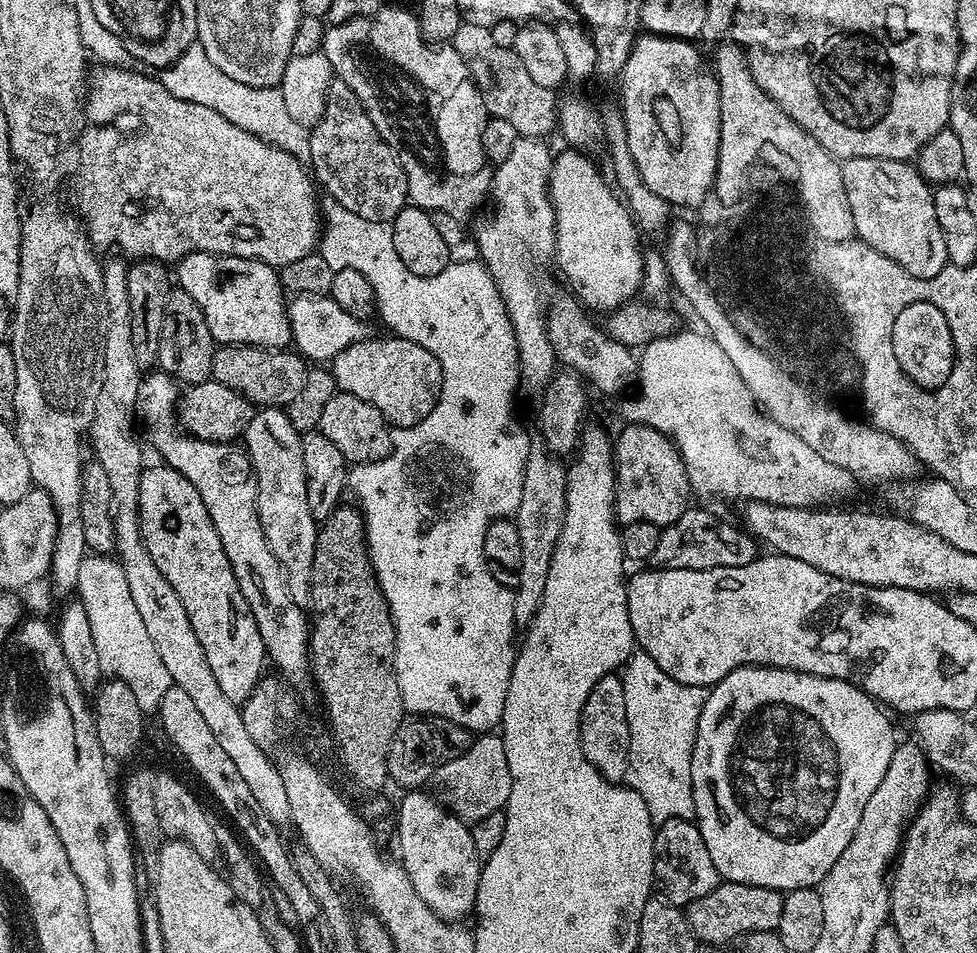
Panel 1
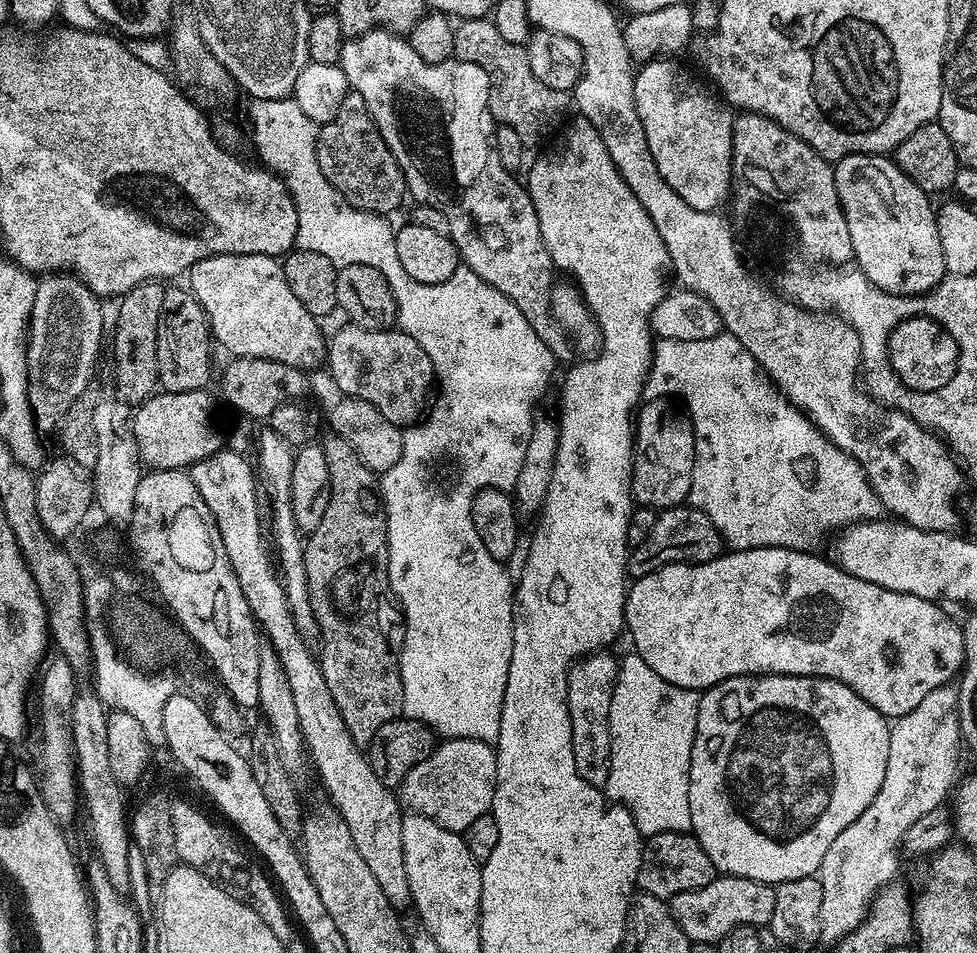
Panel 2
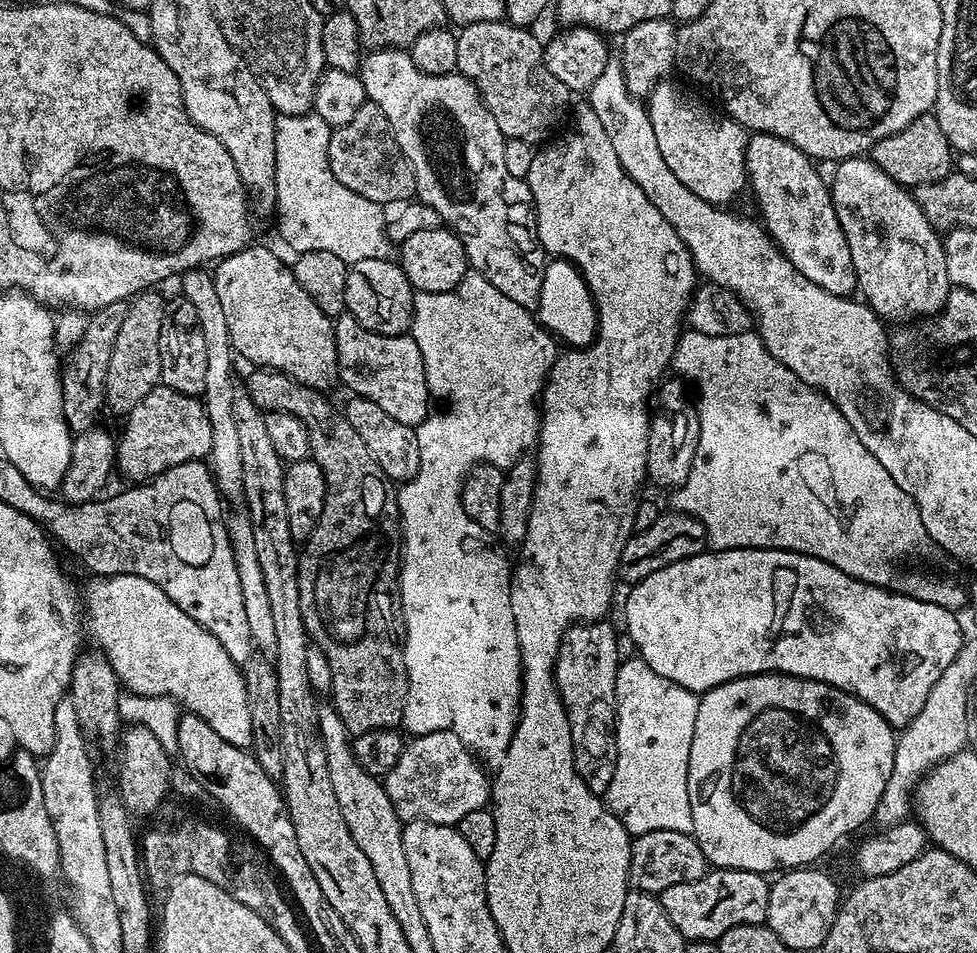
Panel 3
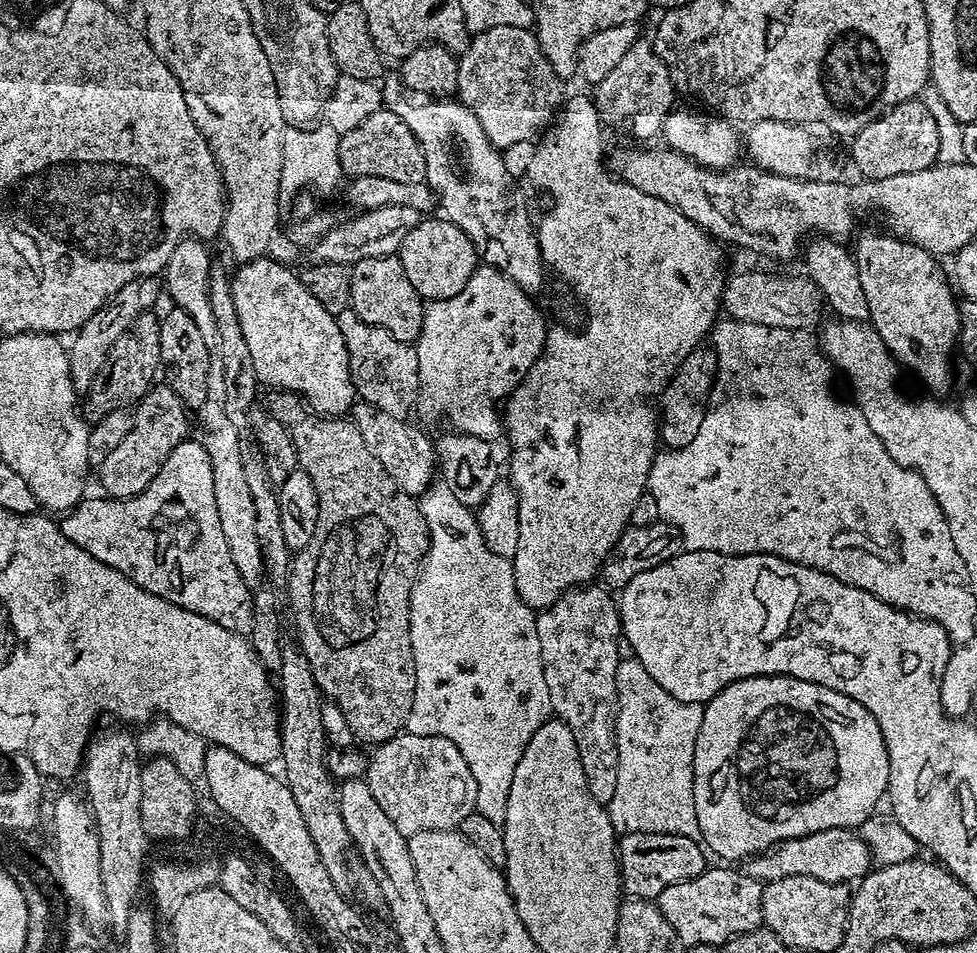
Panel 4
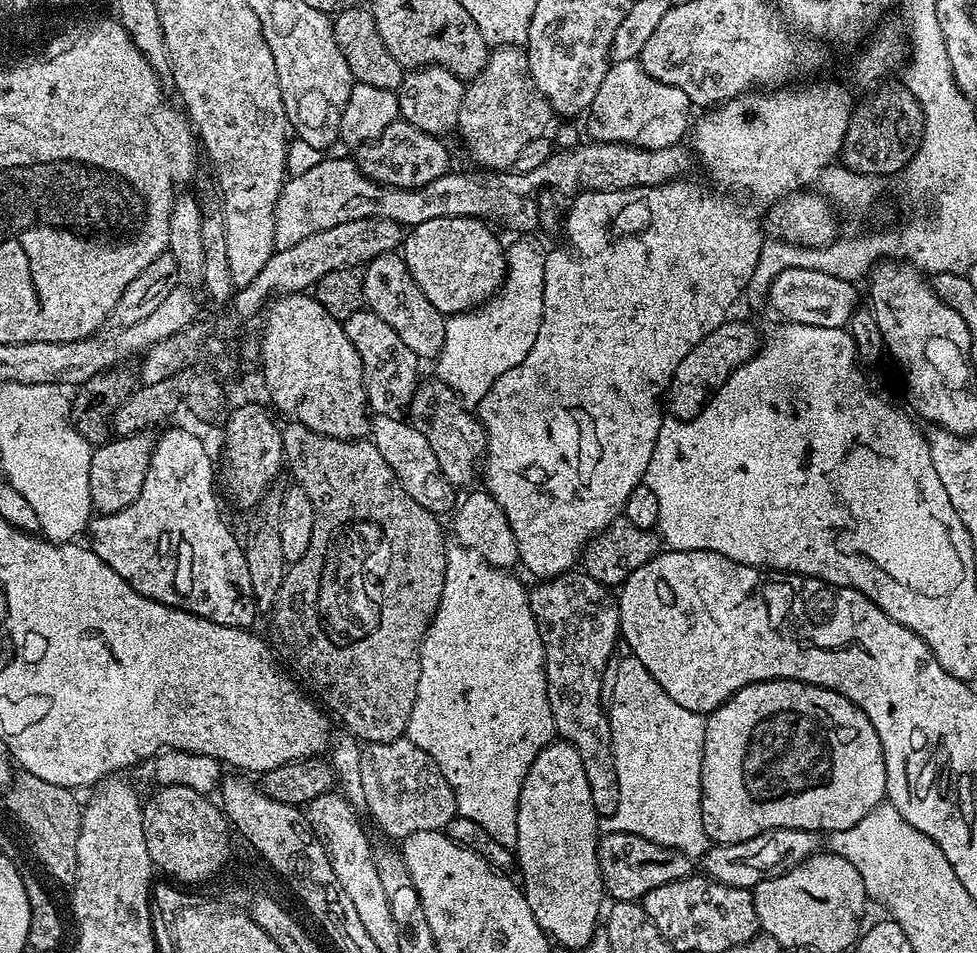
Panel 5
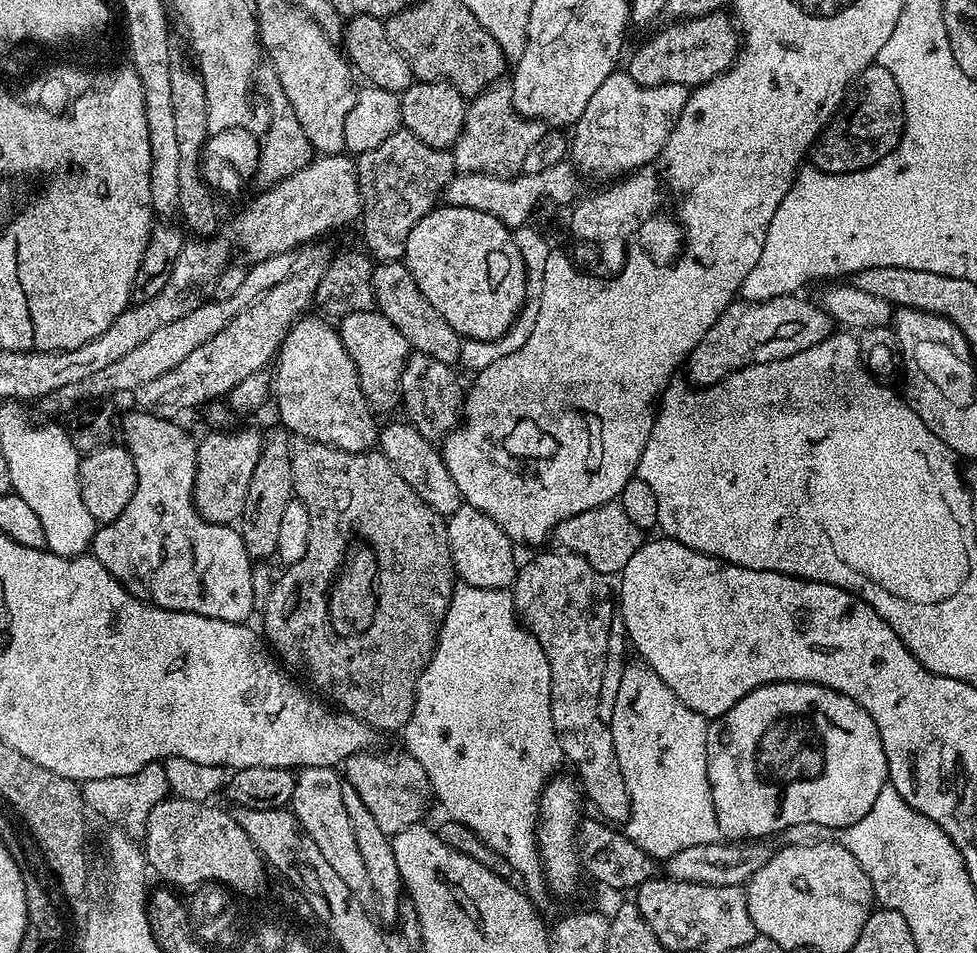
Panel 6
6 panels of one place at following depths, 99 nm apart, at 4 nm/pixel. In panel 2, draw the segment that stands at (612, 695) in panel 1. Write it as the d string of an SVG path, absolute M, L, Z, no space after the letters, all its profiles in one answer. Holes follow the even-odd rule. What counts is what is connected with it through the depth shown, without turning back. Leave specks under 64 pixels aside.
M601 650L586 656L581 656L568 671L568 713L570 714L570 726L572 727L572 749L574 750L574 762L578 774L586 778L595 788L603 789L608 777L608 759L612 743L610 742L610 698L614 694L614 682L618 667L617 657L611 656L611 651Z

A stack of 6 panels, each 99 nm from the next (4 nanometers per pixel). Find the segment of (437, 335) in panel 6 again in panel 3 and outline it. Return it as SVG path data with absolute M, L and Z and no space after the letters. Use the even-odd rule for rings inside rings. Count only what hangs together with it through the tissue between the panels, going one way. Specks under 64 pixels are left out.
M379 256L378 258L362 258L358 262L348 265L346 274L346 302L347 315L355 318L363 328L387 336L403 336L412 327L412 298L414 289L406 278L399 263L395 259Z

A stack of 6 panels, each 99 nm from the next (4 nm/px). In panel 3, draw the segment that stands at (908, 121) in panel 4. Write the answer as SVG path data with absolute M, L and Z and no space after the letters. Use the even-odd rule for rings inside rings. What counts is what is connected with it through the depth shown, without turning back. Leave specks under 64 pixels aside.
M932 114L919 116L910 126L882 138L870 149L870 158L883 172L912 190L922 184L937 184L943 176L949 175L953 171L952 156L954 149Z

